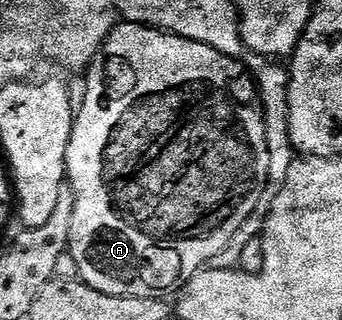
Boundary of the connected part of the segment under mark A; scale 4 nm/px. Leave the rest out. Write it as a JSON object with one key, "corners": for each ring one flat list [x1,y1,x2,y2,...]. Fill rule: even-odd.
{"corners":[[121,22,113,27,112,32,108,35,108,40,100,47,99,53,92,58,92,64,86,69,88,80,84,83,84,100,79,100,78,110,74,115,72,124,72,136,70,145,66,153,68,169,66,172,67,186,71,187,74,193,74,221,70,221,70,241,68,242,67,252,72,255,75,263,75,274,86,284,98,293,106,293,114,297,138,297,139,299,164,299,167,291,180,289,190,281,195,274,203,272,212,262,212,258,221,251,223,247,228,246,230,237,238,233,238,225,254,213,258,201,264,192,264,186,268,184,268,170,270,169,270,149,266,149,266,125,264,124,264,109,260,106,260,92,256,90,256,80,252,78,247,67,244,66,240,59,231,59,226,53,218,53,210,45,202,45,198,41,183,39,177,35,169,35,167,31,157,31,155,27,143,27,141,23]]}

